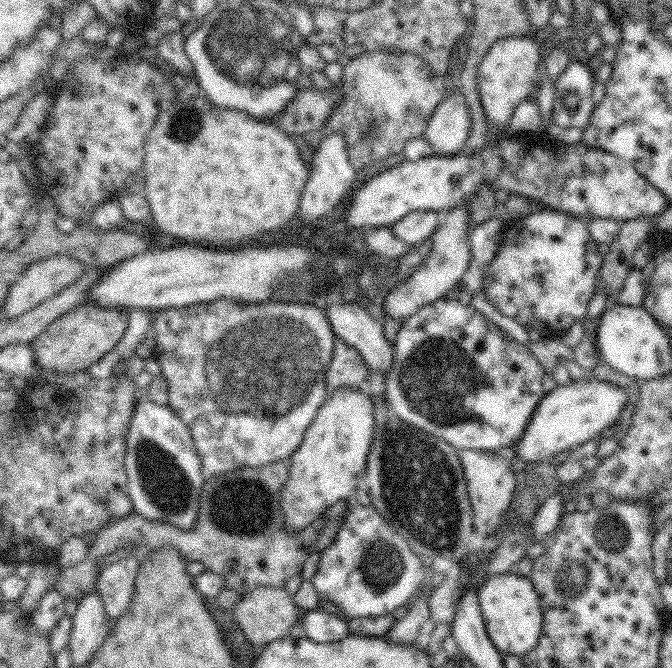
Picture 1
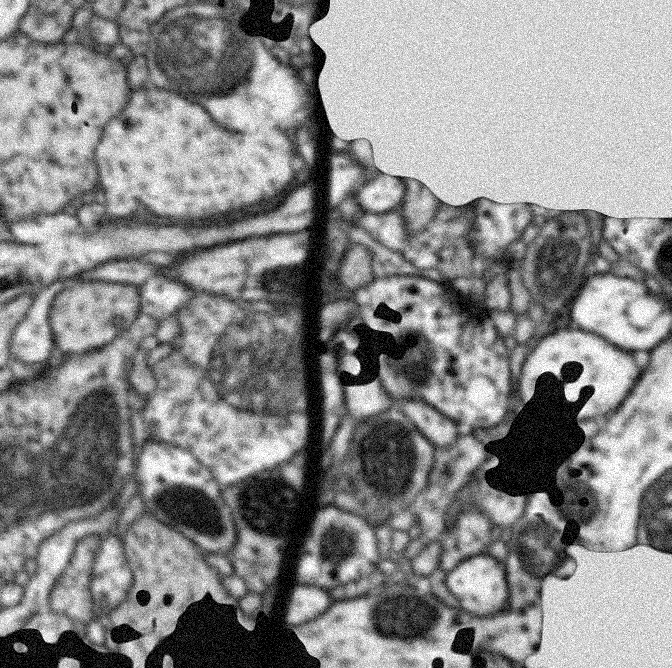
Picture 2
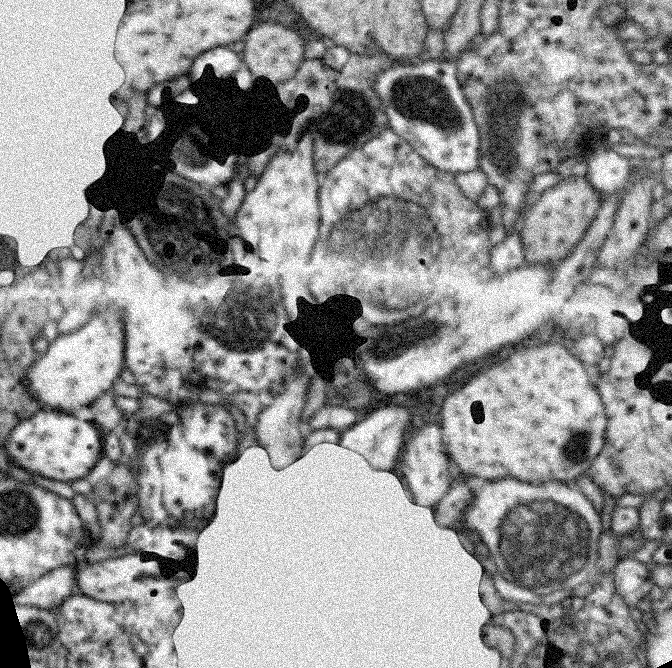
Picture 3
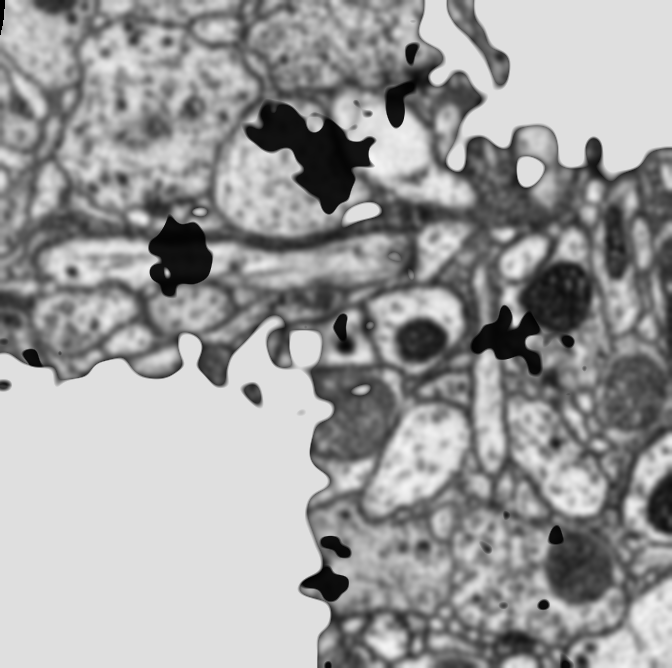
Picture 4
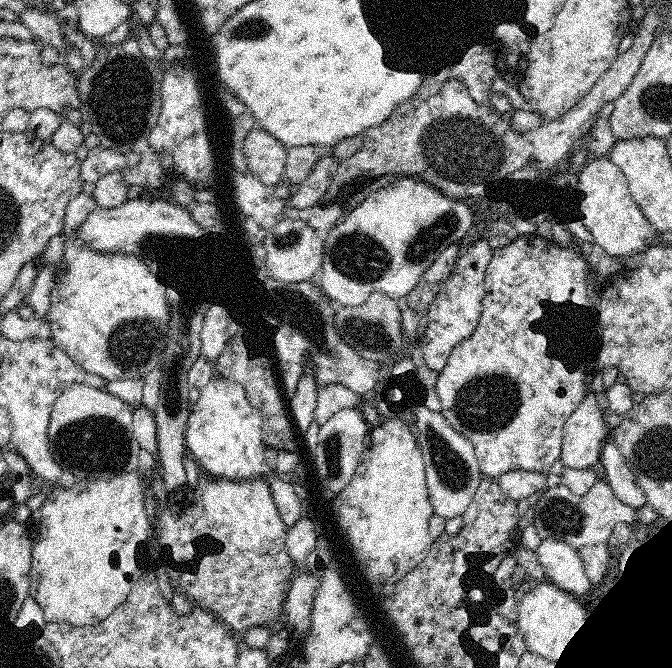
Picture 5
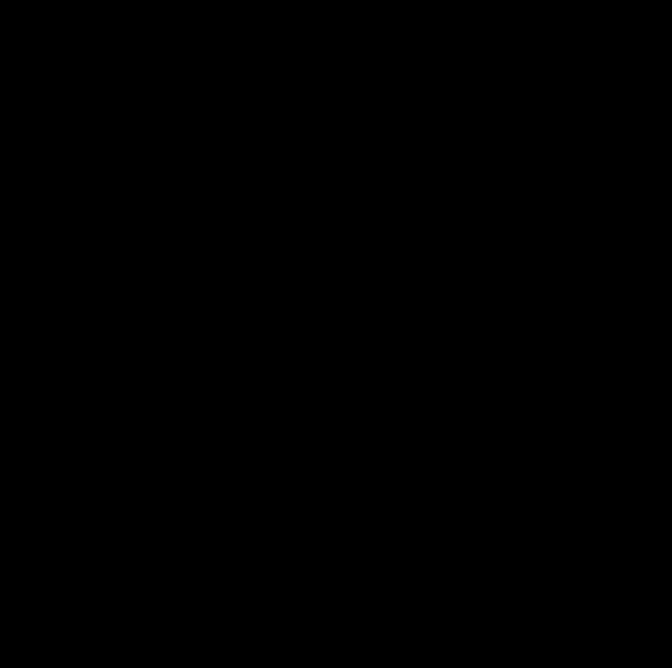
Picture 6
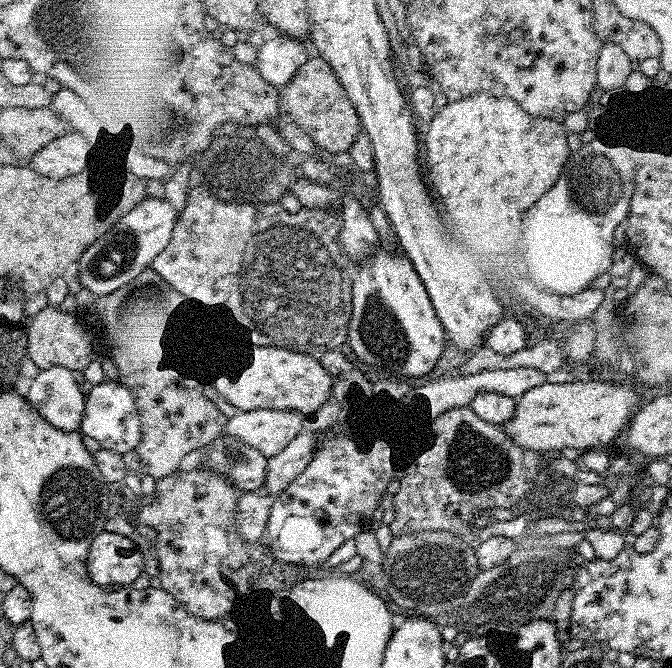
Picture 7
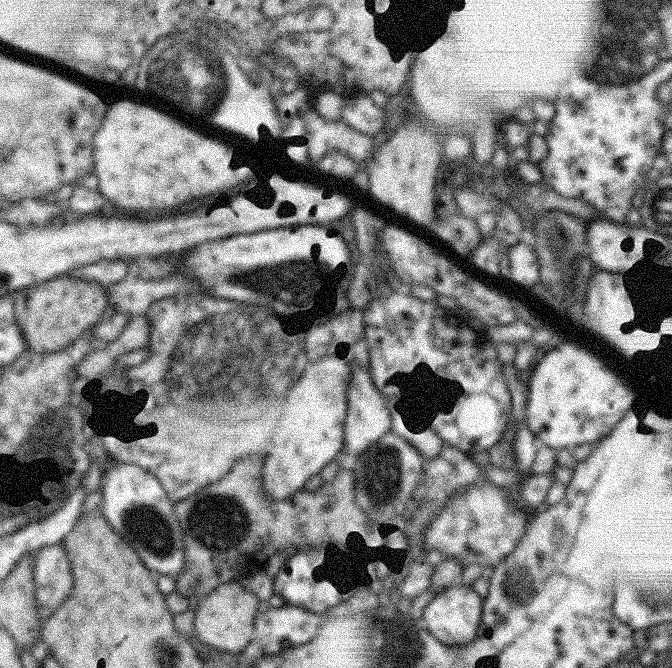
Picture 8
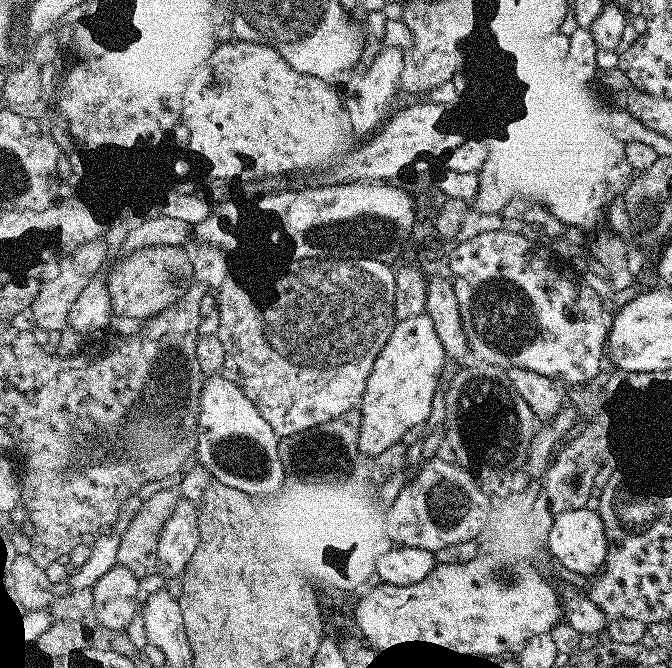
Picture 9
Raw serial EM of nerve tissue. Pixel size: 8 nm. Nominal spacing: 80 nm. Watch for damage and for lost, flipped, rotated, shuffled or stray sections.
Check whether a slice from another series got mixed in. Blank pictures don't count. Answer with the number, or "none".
5

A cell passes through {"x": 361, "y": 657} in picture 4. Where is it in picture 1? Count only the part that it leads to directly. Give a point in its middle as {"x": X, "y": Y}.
{"x": 318, "y": 625}

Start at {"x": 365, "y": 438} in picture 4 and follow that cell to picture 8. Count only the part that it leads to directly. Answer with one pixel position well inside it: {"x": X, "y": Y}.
{"x": 216, "y": 380}

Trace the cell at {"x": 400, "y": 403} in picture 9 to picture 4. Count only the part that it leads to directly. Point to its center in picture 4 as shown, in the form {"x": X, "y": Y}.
{"x": 425, "y": 451}

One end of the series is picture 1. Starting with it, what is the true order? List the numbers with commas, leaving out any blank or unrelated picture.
1, 3, 9, 2, 8, 7, 4

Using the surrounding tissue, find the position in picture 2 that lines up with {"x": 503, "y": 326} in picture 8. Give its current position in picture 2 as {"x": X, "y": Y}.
{"x": 505, "y": 308}

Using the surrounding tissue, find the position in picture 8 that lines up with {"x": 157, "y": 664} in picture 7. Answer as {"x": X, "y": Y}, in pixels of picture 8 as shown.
{"x": 567, "y": 594}

